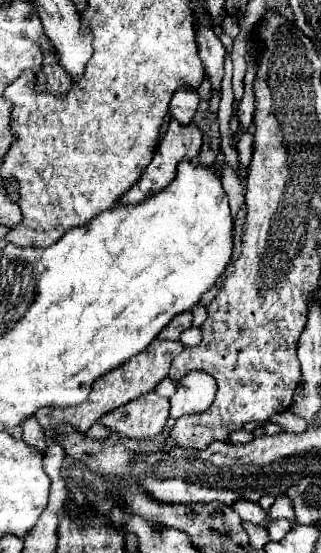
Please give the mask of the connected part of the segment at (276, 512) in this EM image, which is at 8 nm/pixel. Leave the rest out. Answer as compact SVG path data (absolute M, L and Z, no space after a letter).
M280 494L280 496L276 498L276 502L272 504L272 508L270 508L270 512L268 512L268 514L272 516L272 520L278 520L278 518L288 518L288 520L292 520L292 522L294 522L292 500L290 500L286 494Z

